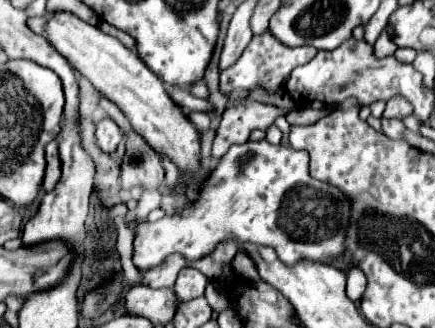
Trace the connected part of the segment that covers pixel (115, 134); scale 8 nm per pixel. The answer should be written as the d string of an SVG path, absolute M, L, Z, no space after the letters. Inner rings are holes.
M105 117L105 119L101 119L99 123L97 123L97 131L95 131L95 141L97 141L97 145L99 145L99 149L103 151L103 153L115 153L115 149L117 149L117 145L119 145L119 141L121 141L121 129L109 119L109 117Z

